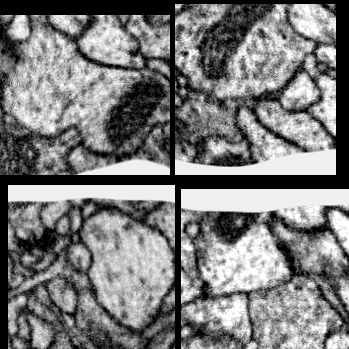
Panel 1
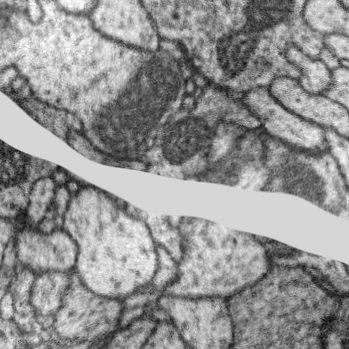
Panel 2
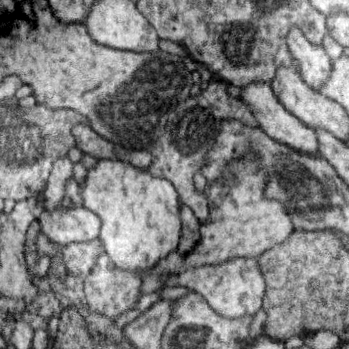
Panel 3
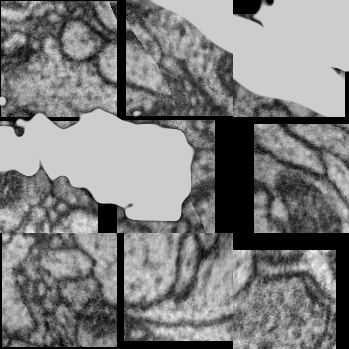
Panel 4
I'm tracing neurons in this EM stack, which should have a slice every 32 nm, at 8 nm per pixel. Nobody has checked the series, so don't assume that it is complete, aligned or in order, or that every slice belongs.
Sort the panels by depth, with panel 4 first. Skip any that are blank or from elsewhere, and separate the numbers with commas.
4, 3, 2, 1

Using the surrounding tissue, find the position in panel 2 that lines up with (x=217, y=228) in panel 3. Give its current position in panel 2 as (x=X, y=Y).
(x=189, y=265)

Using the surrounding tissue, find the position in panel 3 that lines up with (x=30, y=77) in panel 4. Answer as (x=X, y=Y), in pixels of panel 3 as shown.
(x=20, y=39)

